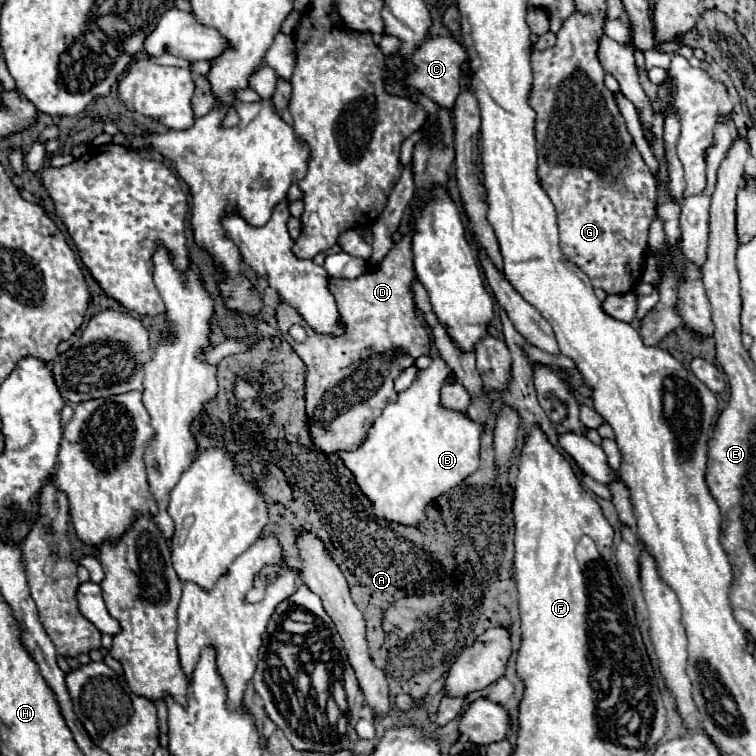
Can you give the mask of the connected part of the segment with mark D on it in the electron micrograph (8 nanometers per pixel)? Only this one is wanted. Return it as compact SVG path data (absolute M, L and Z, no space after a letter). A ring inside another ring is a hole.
M410 219L410 231L404 233L402 241L392 245L392 249L386 253L386 257L382 259L376 271L362 273L356 279L330 279L328 289L334 295L338 311L340 311L340 323L344 327L342 335L318 333L308 323L304 323L304 319L292 305L284 301L276 305L278 329L306 365L306 395L304 397L306 397L306 417L308 417L308 427L310 427L310 439L326 455L358 449L364 443L368 429L374 425L376 413L380 415L382 409L398 397L394 391L394 379L404 369L412 367L418 357L430 355L428 327L418 317L418 309L416 309L416 301L412 293L412 283L416 279L412 237L414 237L414 219ZM292 323L300 323L306 329L308 339L304 343L296 343L288 335L288 327Z

